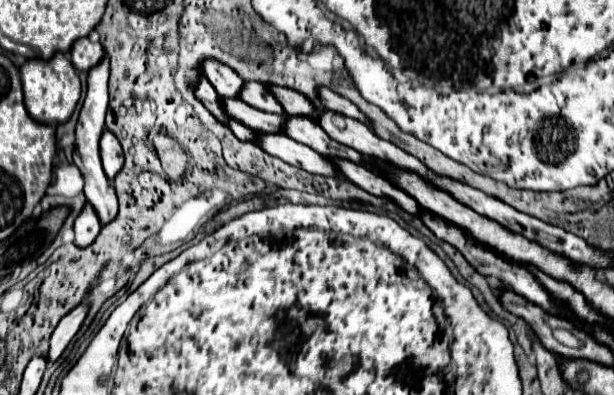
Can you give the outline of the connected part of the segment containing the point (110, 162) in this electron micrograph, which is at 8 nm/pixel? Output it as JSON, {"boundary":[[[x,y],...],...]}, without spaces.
{"boundary":[[[105,131],[103,137],[101,137],[101,143],[99,143],[99,149],[101,149],[103,169],[105,169],[107,177],[113,179],[121,171],[121,167],[123,167],[121,143],[119,143],[119,139],[111,131]]]}

